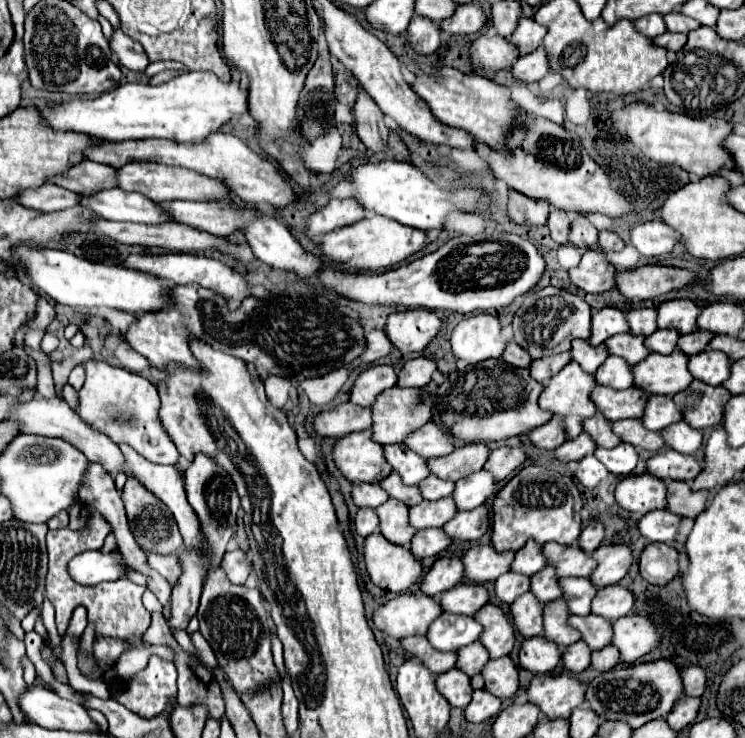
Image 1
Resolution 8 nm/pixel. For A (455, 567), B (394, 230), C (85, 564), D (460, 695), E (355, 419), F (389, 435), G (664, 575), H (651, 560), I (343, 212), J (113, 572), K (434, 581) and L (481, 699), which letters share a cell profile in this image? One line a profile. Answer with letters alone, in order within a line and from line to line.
A K
B
C J
D
E
F
G H
I
L

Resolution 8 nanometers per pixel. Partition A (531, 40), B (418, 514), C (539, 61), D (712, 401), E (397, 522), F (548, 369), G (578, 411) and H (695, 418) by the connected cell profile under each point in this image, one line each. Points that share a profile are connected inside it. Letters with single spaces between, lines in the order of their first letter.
A
B
C
D H
E
F
G

